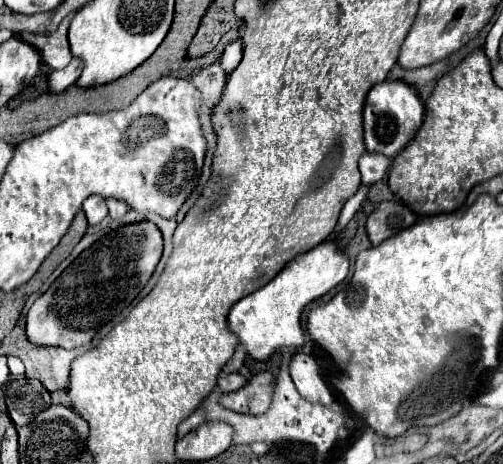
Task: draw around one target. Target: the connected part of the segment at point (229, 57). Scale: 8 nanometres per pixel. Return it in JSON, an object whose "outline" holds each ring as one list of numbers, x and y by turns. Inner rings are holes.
{"outline":[[237,39,237,41,233,41,233,43,229,43,225,47,219,63,221,63,225,75,231,75,233,73,233,69,241,63,241,39]]}

